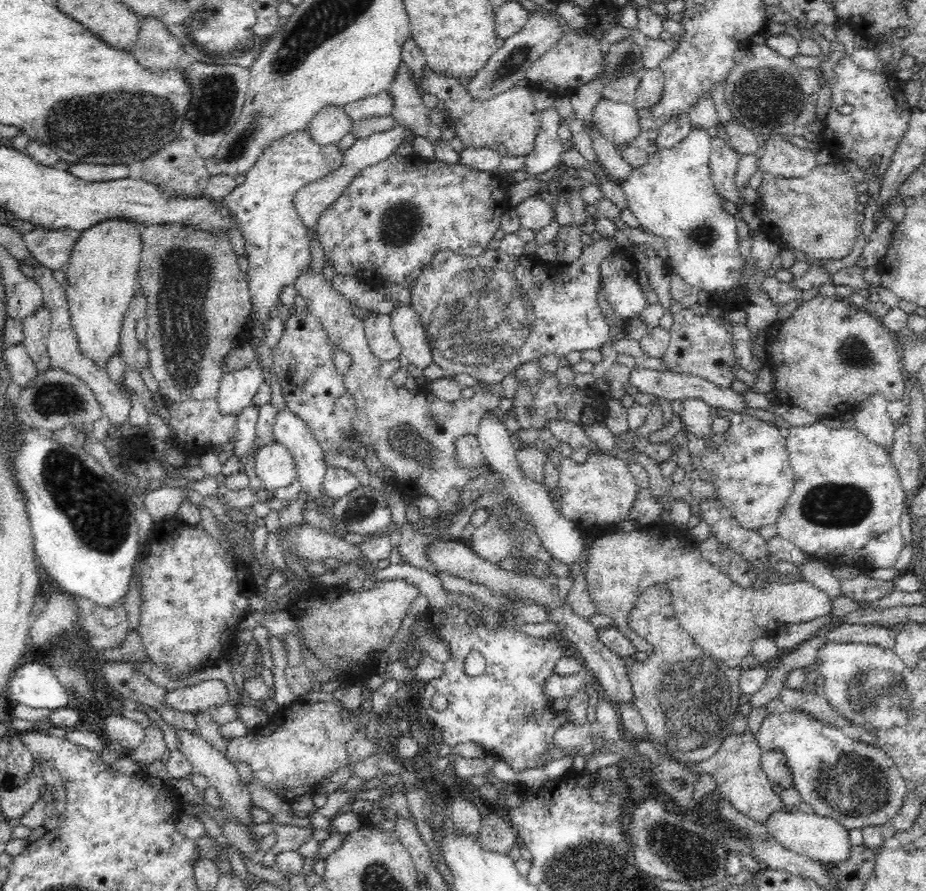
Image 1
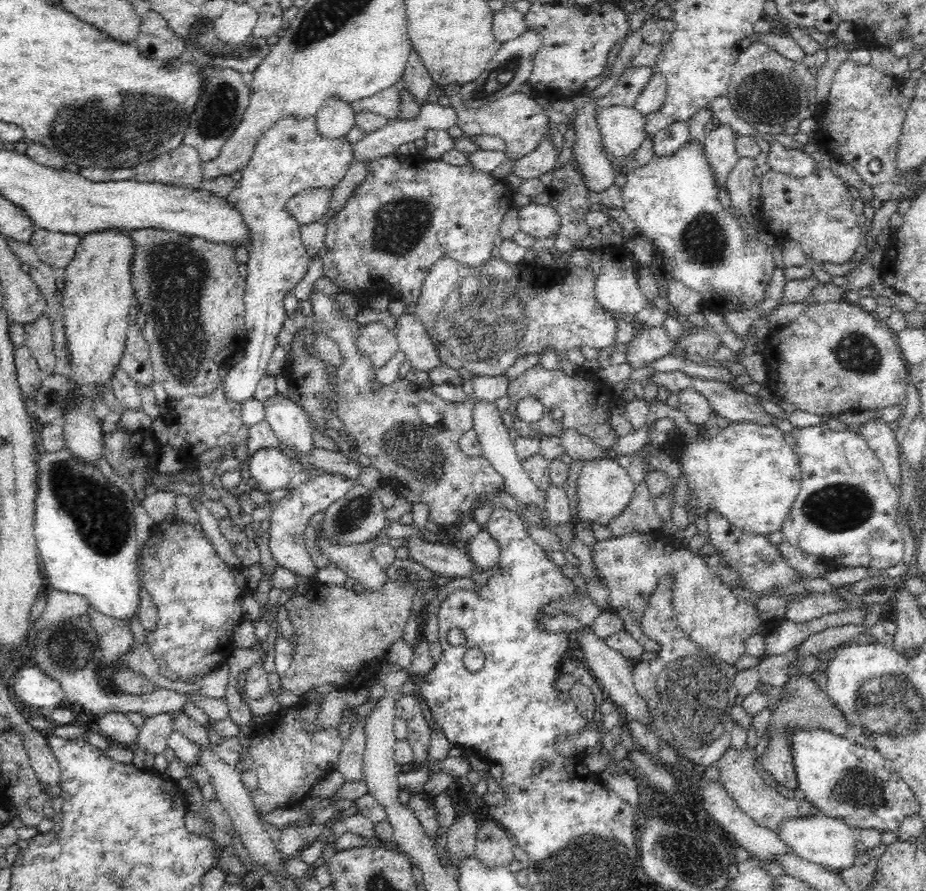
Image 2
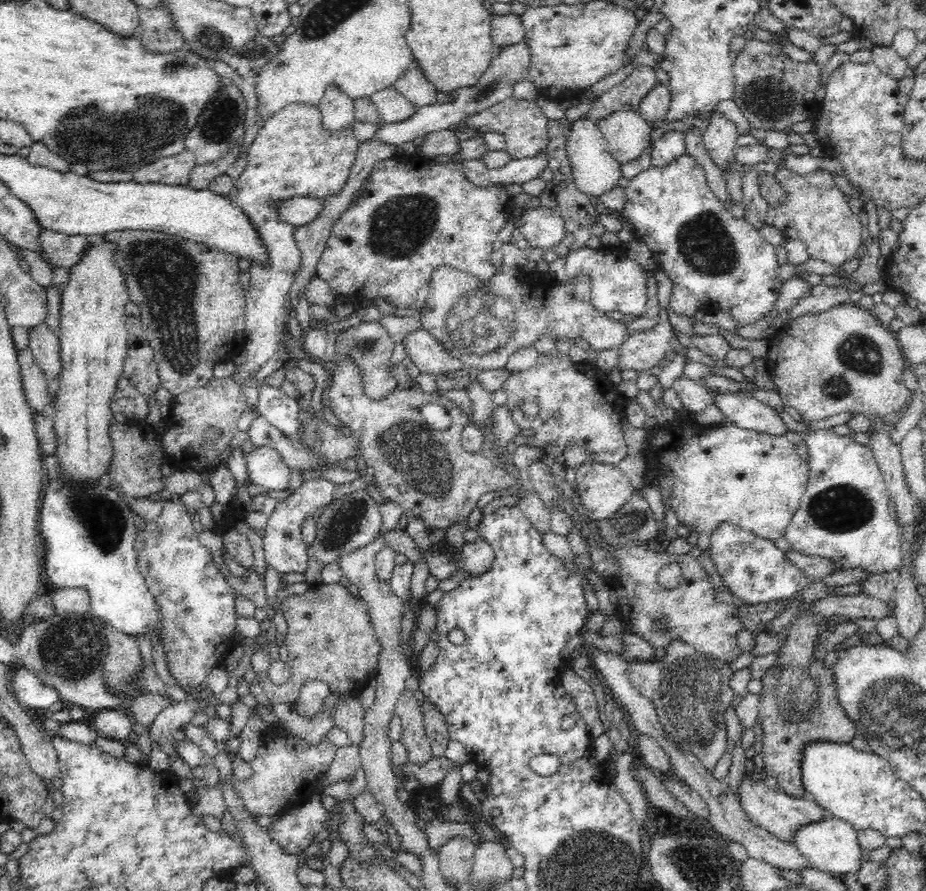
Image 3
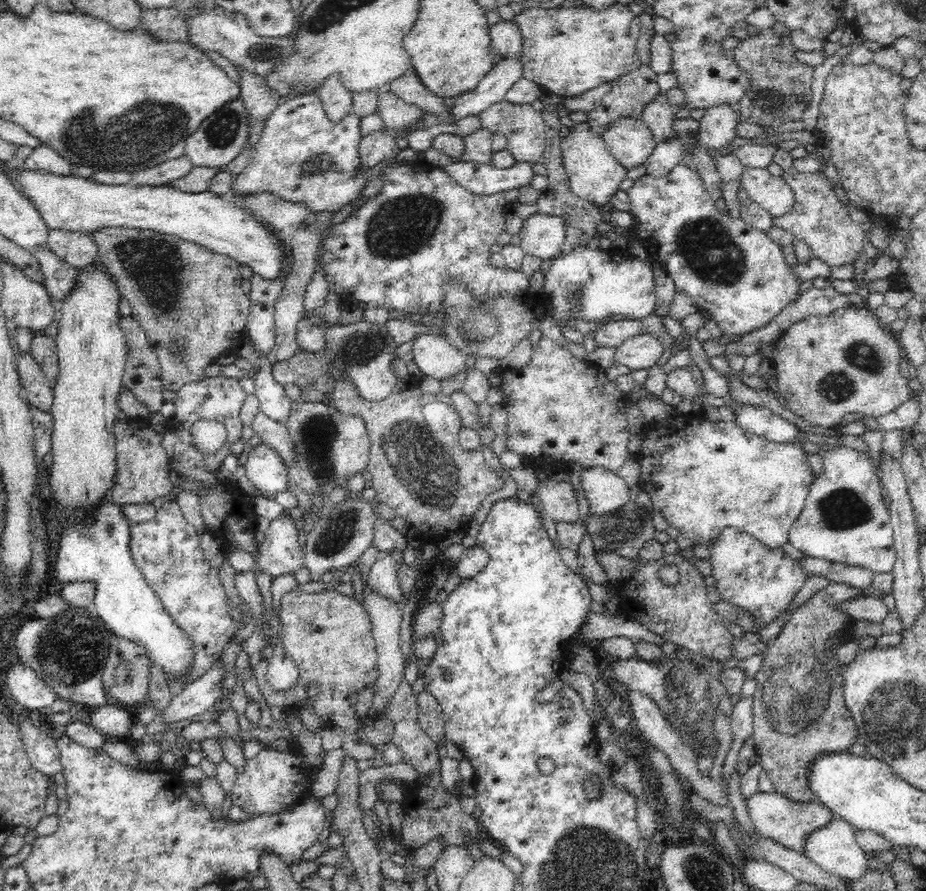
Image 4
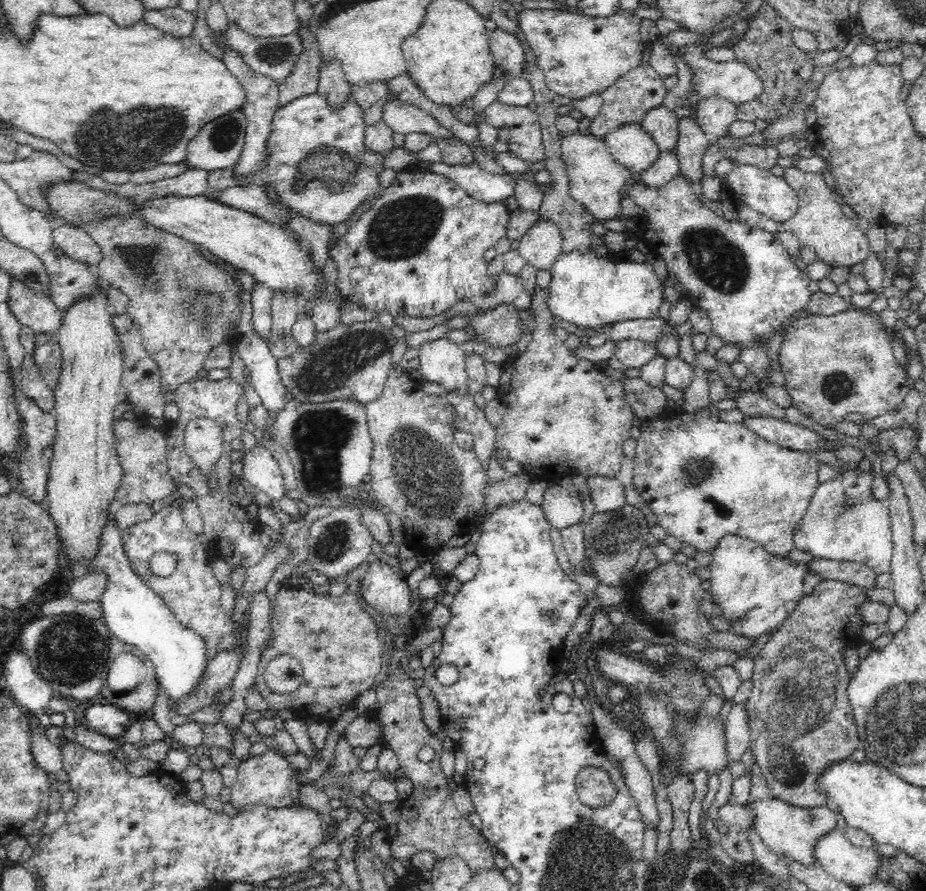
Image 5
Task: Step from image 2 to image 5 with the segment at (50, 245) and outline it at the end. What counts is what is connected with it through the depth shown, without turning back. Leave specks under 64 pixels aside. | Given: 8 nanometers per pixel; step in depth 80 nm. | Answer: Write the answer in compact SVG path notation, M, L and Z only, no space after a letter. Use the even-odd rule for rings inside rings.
M54 226L52 238L54 246L74 262L95 267L102 260L101 248L81 226Z

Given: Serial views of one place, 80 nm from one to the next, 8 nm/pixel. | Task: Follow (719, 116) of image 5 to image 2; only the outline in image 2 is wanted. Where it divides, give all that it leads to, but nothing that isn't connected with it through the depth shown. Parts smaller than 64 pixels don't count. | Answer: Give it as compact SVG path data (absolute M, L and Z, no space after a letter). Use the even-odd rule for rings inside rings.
M723 124L707 134L704 142L704 154L718 187L722 189L727 188L730 170L736 166L740 158L734 142L736 142L736 132L730 126Z

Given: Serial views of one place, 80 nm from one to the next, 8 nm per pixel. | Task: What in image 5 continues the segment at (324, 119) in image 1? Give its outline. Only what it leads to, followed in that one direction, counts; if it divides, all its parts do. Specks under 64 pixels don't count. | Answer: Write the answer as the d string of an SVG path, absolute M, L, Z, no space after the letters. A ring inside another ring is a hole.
M338 60L321 64L317 94L324 97L332 109L340 109L347 102L352 88Z

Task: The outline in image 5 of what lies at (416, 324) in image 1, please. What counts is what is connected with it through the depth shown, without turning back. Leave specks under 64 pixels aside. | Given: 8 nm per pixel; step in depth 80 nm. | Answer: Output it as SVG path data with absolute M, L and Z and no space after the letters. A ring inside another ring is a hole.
M440 338L422 343L417 356L423 378L449 393L468 395L467 366L462 345Z

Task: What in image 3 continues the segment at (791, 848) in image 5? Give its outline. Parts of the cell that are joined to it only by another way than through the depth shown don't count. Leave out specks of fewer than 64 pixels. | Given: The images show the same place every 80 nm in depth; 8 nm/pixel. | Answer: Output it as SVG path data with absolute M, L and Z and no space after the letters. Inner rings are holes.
M748 771L742 776L737 792L741 808L748 816L748 819L752 820L758 827L766 829L770 834L787 843L793 842L793 834L798 827L818 822L828 816L826 811L809 797L794 798L780 790L770 790L764 785L762 778L754 781Z

